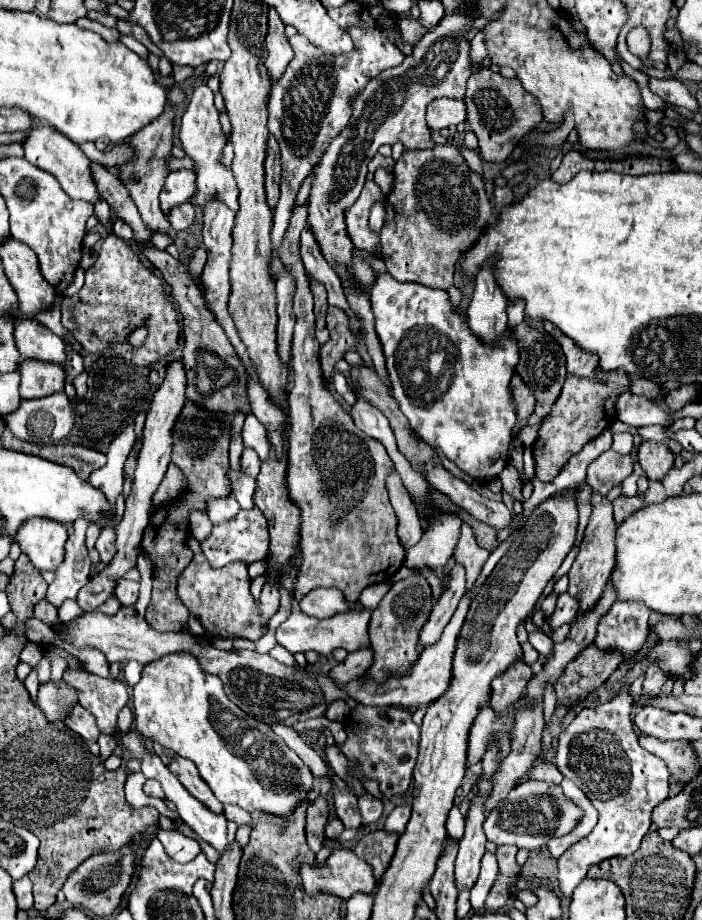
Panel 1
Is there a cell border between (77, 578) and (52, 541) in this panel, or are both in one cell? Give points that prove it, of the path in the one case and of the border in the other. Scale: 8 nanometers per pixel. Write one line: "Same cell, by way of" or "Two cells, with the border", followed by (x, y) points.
Two cells, with the border (54, 571), (57, 569), (57, 566), (59, 566), (59, 564), (63, 561), (64, 545), (67, 541), (68, 535)

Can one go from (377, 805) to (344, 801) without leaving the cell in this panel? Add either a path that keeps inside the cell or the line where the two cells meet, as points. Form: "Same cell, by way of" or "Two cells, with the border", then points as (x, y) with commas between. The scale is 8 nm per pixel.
Two cells, with the border (358, 797), (359, 810), (364, 825)

